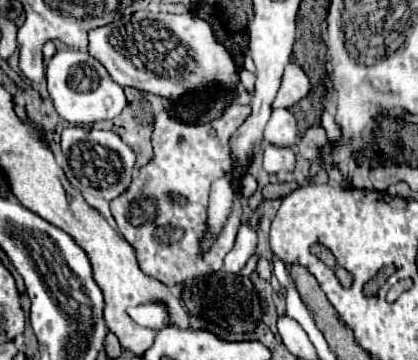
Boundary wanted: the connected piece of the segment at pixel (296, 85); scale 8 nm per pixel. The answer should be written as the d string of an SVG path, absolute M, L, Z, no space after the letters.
M290 61L290 65L286 65L284 79L282 79L282 85L278 89L278 95L272 103L272 107L292 107L298 101L302 101L308 93L310 93L308 75L304 73L304 69L300 65Z

